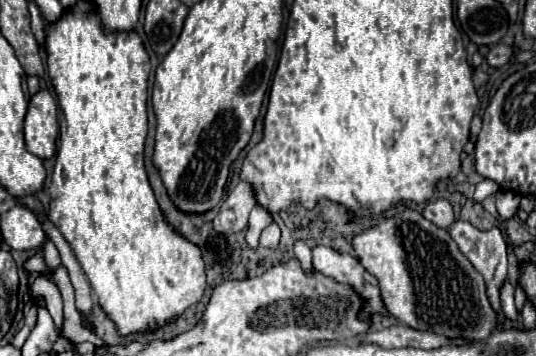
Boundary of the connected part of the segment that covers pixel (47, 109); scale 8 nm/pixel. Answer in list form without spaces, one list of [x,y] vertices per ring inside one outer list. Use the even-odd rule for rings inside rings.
[[[39,89],[35,95],[31,95],[23,131],[25,145],[33,155],[41,159],[53,157],[59,125],[57,125],[57,103],[47,89]]]

